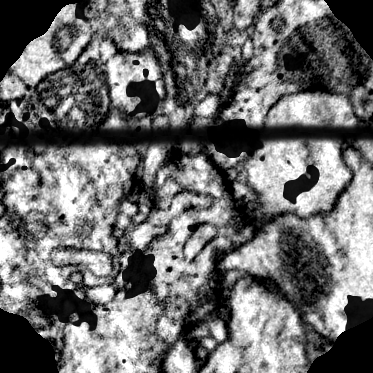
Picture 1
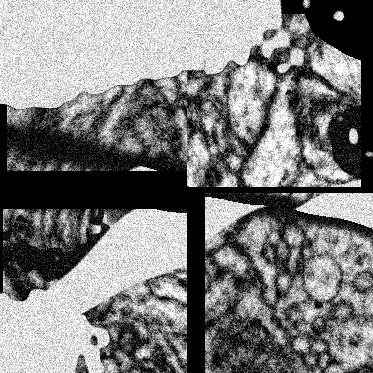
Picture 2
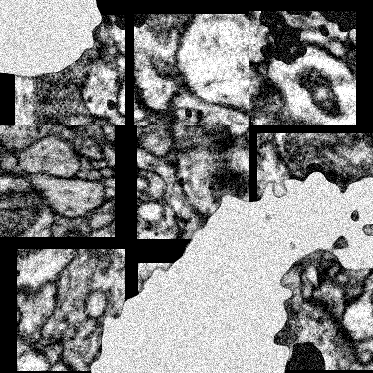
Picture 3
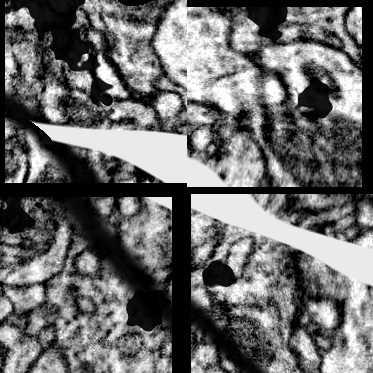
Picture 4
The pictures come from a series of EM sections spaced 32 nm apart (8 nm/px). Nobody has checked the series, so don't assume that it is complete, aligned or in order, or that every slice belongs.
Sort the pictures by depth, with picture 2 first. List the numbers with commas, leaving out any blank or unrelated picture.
2, 3, 4, 1

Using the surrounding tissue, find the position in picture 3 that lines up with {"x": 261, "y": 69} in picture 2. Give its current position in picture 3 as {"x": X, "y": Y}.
{"x": 28, "y": 157}

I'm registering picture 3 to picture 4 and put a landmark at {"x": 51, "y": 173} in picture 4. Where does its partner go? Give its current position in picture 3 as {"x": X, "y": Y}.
{"x": 15, "y": 185}

